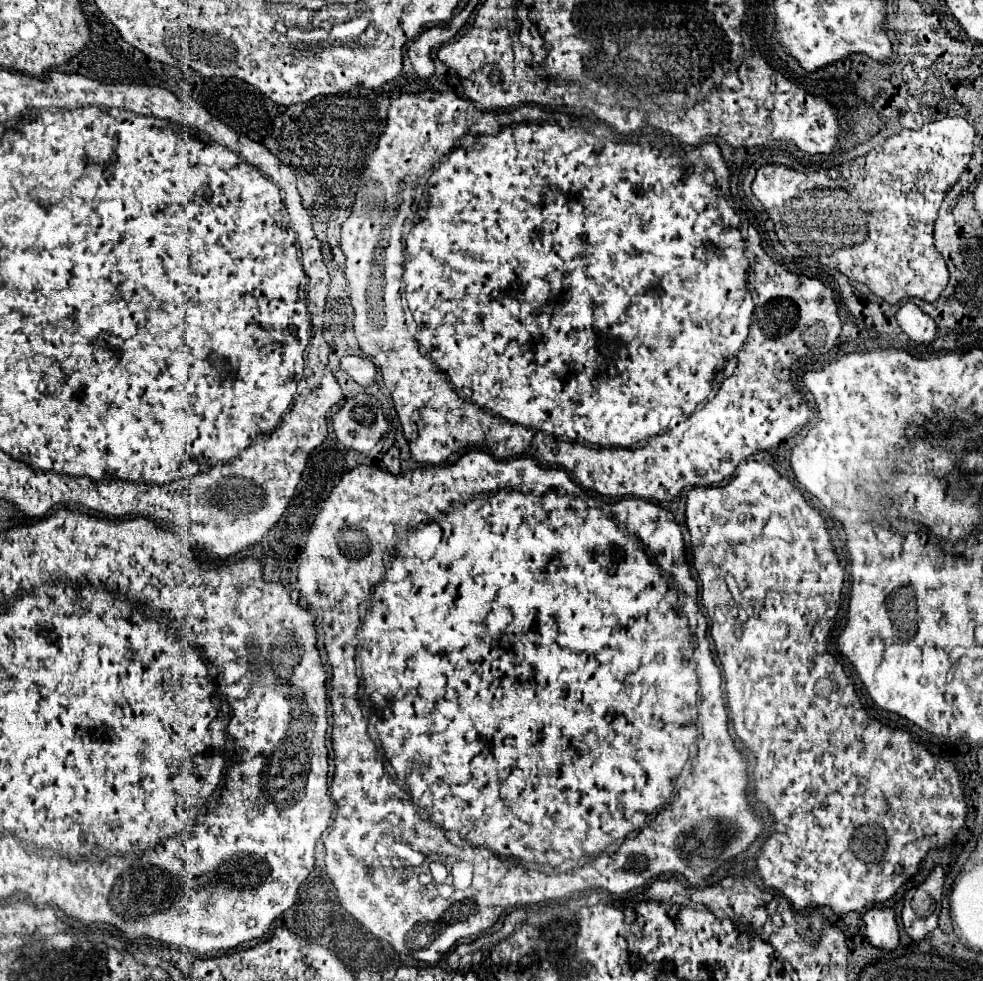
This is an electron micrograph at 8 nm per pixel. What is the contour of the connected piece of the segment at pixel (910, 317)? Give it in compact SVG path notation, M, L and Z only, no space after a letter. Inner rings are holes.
M910 302L904 304L896 312L896 320L898 320L902 332L906 332L912 342L916 342L916 344L930 344L934 340L936 324L916 304L910 304Z

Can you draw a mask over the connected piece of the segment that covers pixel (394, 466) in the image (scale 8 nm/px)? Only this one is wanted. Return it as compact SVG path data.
M392 446L392 448L384 454L382 462L384 462L384 466L386 466L386 470L388 470L390 474L394 474L394 476L400 474L400 460L398 460L398 448L396 448L396 446Z

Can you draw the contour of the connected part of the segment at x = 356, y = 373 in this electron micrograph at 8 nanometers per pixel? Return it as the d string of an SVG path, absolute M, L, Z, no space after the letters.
M344 356L340 360L340 368L346 370L350 374L350 378L364 388L368 388L376 376L376 368L374 368L372 360L362 358L362 356Z

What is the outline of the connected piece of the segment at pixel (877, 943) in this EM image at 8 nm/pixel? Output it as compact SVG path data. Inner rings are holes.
M884 906L870 908L862 916L862 920L866 924L864 928L866 938L874 948L894 950L898 946L898 924L892 908L884 908Z

